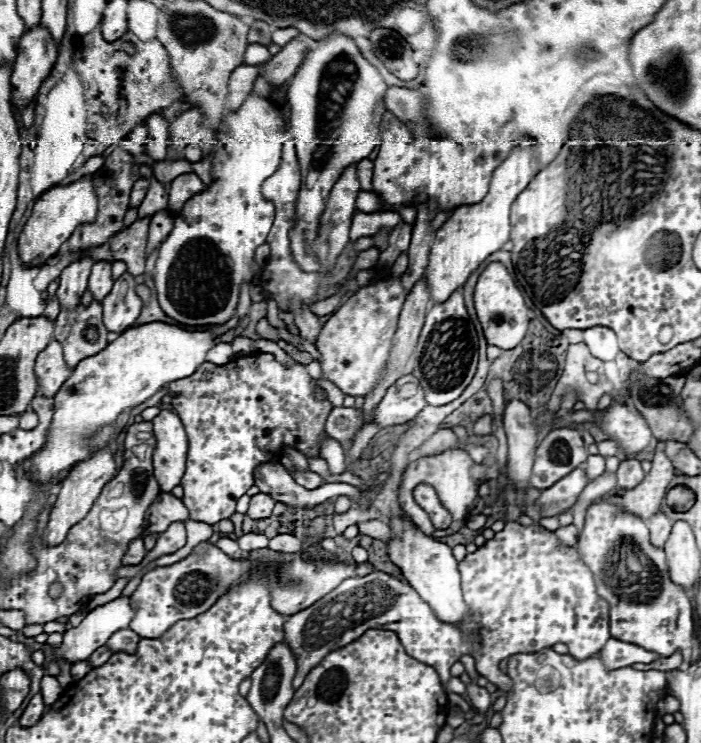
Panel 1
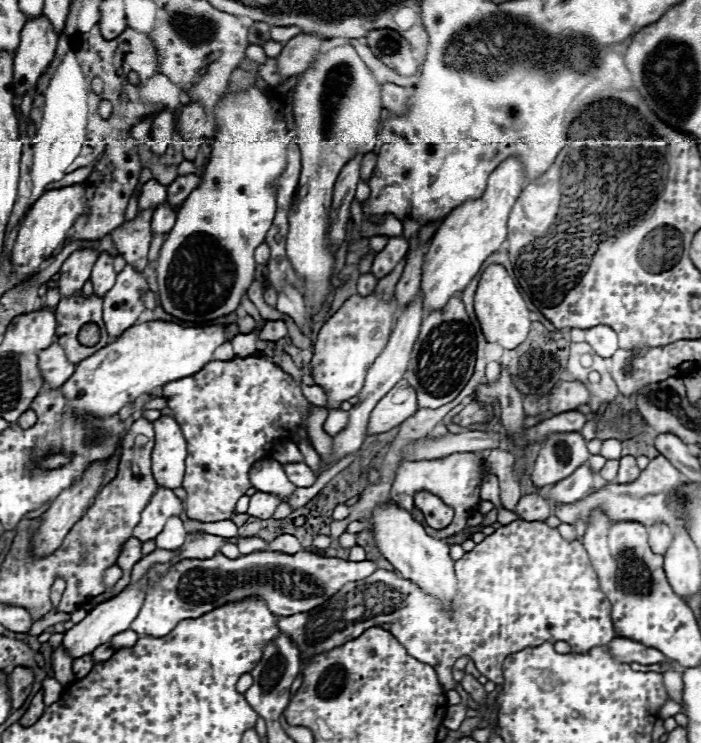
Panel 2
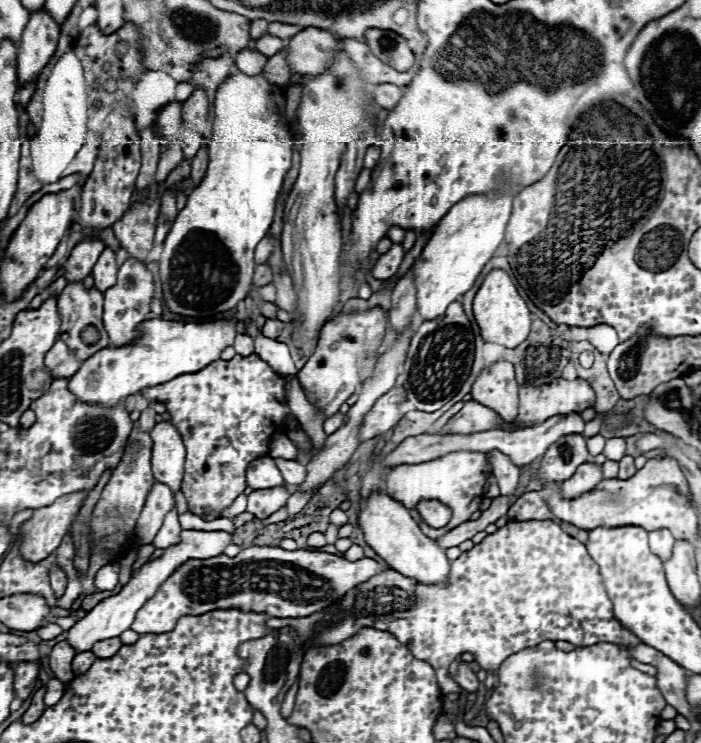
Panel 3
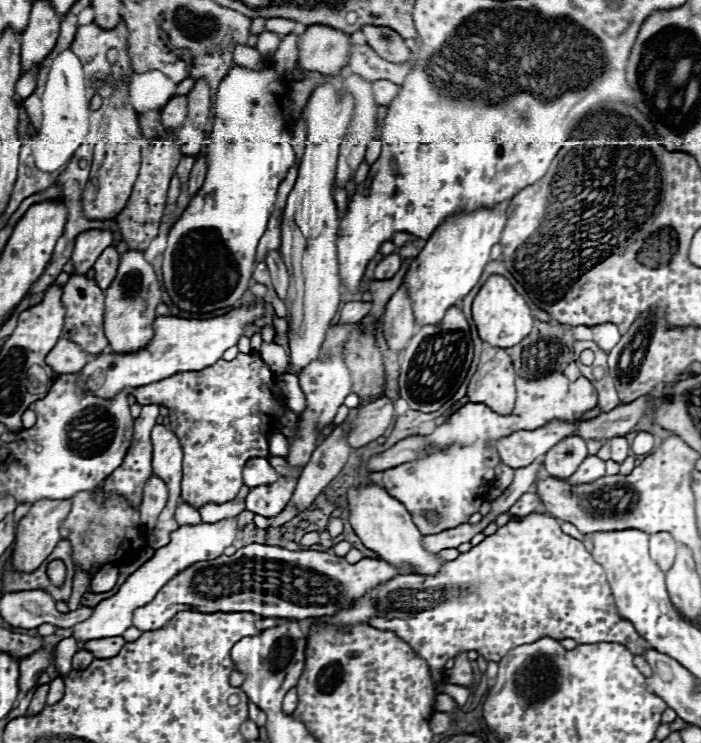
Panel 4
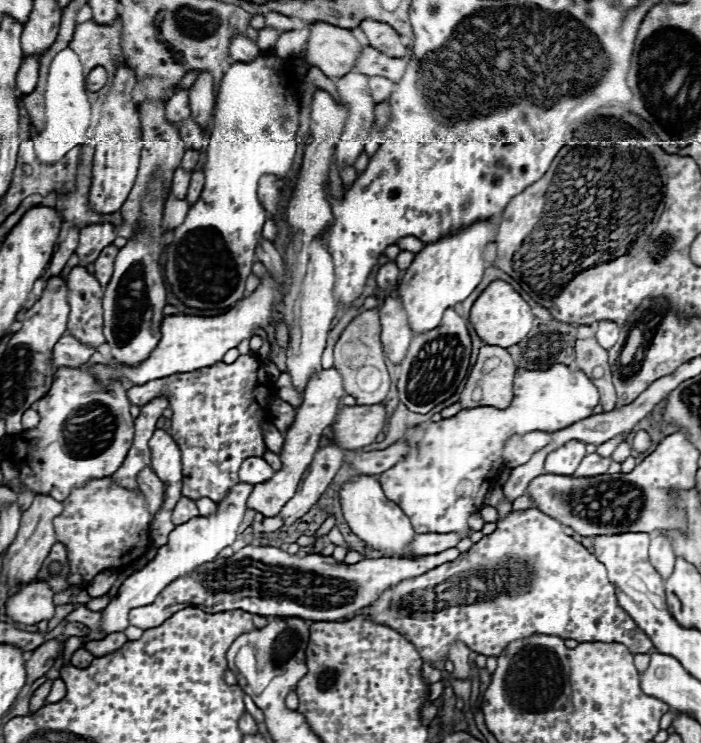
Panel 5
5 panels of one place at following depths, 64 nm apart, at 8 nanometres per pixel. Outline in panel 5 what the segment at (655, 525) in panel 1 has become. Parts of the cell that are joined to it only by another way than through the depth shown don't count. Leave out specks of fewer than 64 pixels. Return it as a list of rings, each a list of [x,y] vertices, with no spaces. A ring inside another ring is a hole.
[[[654,536],[650,542],[650,562],[664,580],[674,572],[674,560],[676,556],[672,552],[670,540],[666,536]]]

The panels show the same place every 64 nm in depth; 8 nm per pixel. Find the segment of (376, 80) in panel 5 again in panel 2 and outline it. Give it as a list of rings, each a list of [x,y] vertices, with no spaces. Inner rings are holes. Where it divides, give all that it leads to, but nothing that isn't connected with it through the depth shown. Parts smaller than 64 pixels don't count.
[[[384,84],[382,92],[380,92],[382,106],[388,108],[390,112],[394,112],[394,114],[404,112],[408,96],[410,96],[408,88],[402,88],[402,86],[396,86],[396,84]]]

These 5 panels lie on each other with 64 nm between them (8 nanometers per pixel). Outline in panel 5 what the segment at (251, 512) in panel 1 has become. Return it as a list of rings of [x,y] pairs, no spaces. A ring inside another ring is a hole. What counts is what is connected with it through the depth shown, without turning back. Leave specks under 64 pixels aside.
[[[334,368],[322,370],[320,374],[314,374],[310,378],[310,382],[306,384],[306,390],[304,390],[304,402],[296,410],[298,414],[296,414],[292,426],[286,432],[284,448],[280,452],[282,470],[274,472],[274,478],[270,478],[270,482],[262,482],[262,484],[254,486],[252,494],[248,498],[248,508],[256,510],[256,512],[260,512],[264,516],[276,516],[282,510],[282,506],[294,496],[306,466],[310,466],[310,462],[312,462],[312,458],[314,458],[314,454],[318,450],[318,444],[320,444],[320,438],[322,438],[324,430],[334,422],[338,402],[340,402],[342,396],[346,396],[346,392],[344,392],[340,374]]]

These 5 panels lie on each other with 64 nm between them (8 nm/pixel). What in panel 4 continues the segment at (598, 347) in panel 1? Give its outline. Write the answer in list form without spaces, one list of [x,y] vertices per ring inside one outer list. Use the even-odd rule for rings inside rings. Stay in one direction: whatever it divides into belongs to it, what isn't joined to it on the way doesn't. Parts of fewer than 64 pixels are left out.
[[[614,324],[594,326],[594,342],[596,342],[602,350],[610,352],[610,350],[616,346],[618,340],[620,340],[620,332],[618,332],[618,328],[616,328]]]

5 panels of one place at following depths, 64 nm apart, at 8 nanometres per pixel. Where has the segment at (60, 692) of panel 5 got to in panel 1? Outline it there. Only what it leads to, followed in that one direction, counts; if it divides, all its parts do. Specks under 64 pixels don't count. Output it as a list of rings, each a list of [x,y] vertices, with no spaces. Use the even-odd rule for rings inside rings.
[[[44,676],[42,684],[40,684],[40,692],[44,696],[44,704],[50,706],[50,704],[54,704],[58,700],[62,688],[60,688],[60,684],[58,684],[58,680],[54,676]]]

